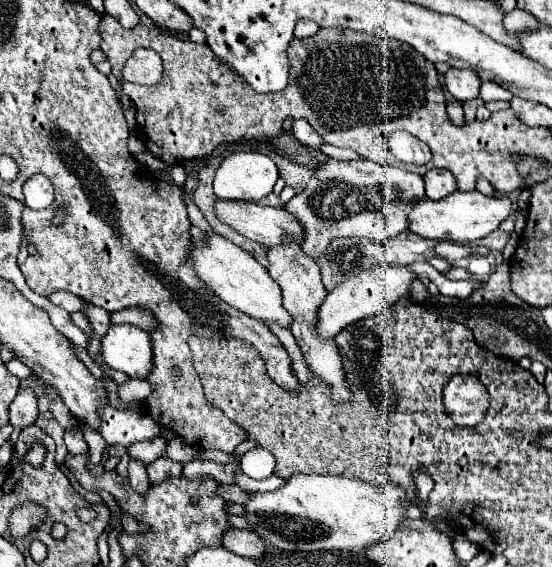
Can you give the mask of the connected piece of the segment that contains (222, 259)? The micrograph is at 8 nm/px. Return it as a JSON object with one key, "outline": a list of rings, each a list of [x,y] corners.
{"outline":[[[207,236],[207,246],[191,246],[191,260],[197,270],[197,276],[207,282],[229,306],[265,324],[277,322],[283,328],[289,328],[289,312],[283,308],[281,288],[277,286],[277,282],[273,282],[267,268],[259,264],[247,250],[225,240],[223,236]]]}

